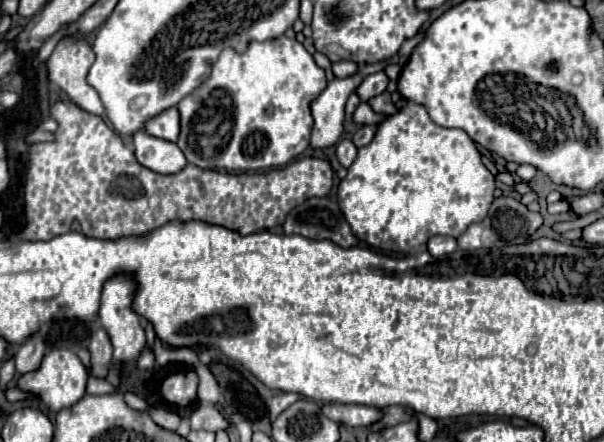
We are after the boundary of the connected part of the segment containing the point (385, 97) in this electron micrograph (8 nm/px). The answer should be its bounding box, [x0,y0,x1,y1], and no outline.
[368,92,399,115]

